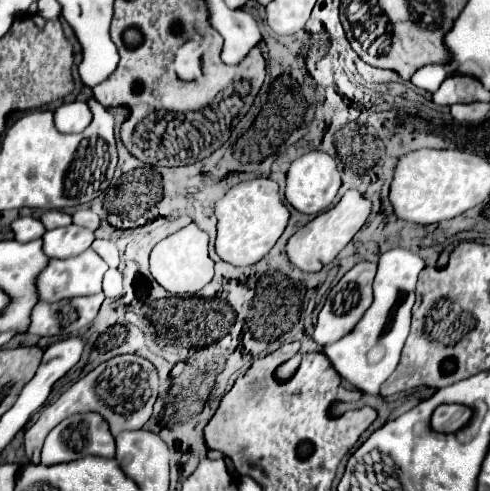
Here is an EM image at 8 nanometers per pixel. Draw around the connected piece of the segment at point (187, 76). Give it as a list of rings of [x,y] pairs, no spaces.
[[[195,36],[179,48],[174,60],[176,72],[181,80],[193,80],[201,68],[201,40]]]

